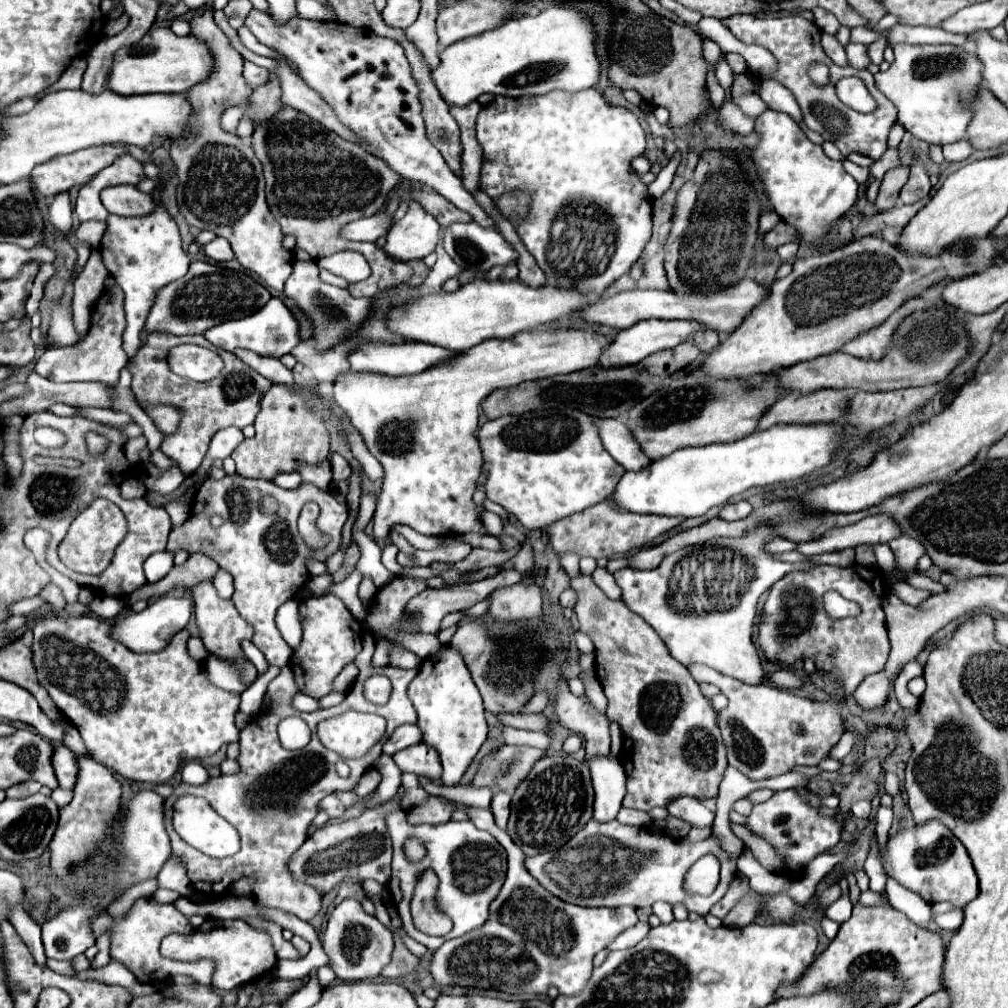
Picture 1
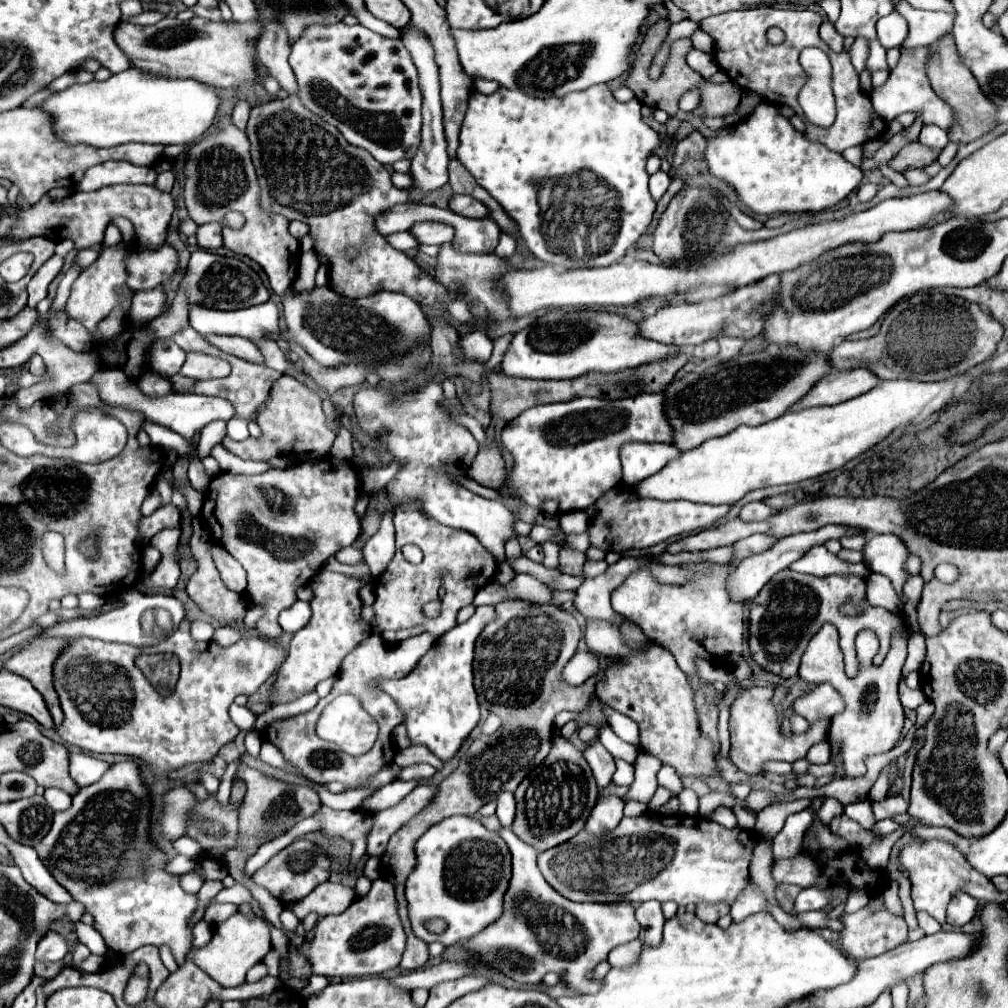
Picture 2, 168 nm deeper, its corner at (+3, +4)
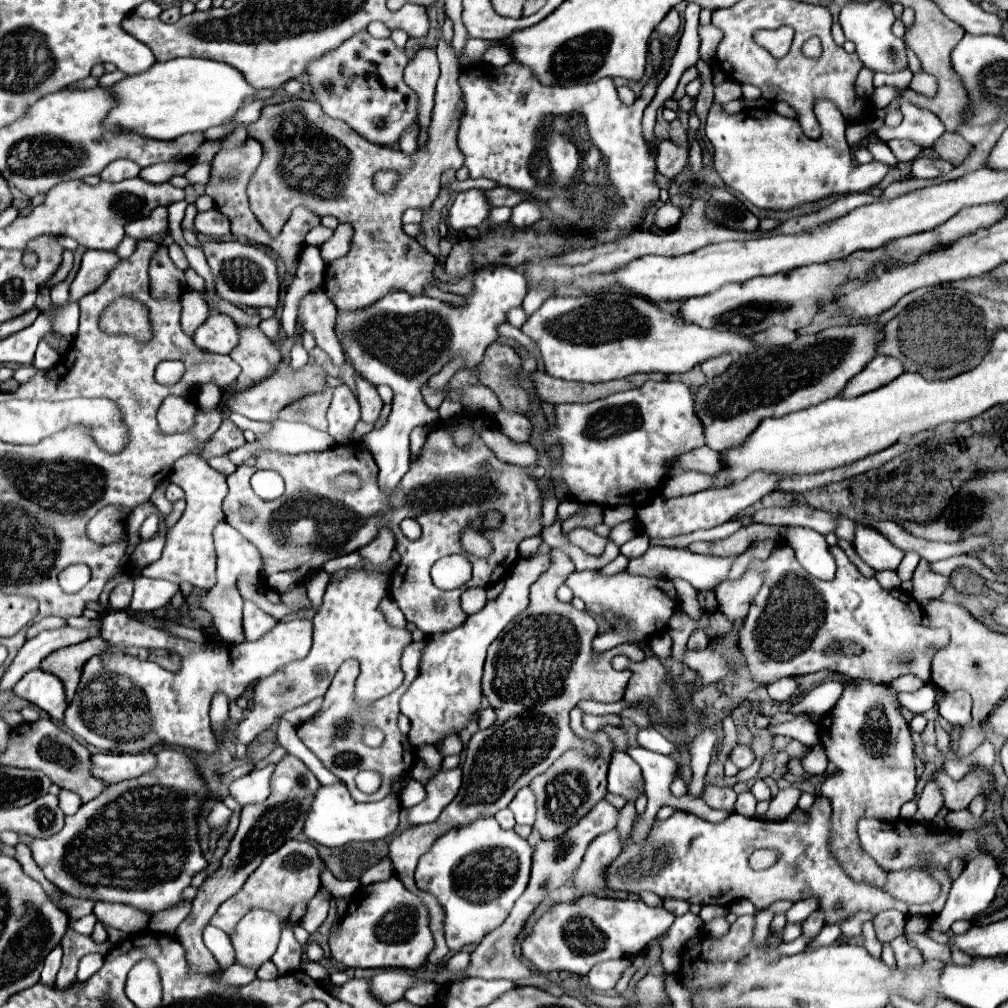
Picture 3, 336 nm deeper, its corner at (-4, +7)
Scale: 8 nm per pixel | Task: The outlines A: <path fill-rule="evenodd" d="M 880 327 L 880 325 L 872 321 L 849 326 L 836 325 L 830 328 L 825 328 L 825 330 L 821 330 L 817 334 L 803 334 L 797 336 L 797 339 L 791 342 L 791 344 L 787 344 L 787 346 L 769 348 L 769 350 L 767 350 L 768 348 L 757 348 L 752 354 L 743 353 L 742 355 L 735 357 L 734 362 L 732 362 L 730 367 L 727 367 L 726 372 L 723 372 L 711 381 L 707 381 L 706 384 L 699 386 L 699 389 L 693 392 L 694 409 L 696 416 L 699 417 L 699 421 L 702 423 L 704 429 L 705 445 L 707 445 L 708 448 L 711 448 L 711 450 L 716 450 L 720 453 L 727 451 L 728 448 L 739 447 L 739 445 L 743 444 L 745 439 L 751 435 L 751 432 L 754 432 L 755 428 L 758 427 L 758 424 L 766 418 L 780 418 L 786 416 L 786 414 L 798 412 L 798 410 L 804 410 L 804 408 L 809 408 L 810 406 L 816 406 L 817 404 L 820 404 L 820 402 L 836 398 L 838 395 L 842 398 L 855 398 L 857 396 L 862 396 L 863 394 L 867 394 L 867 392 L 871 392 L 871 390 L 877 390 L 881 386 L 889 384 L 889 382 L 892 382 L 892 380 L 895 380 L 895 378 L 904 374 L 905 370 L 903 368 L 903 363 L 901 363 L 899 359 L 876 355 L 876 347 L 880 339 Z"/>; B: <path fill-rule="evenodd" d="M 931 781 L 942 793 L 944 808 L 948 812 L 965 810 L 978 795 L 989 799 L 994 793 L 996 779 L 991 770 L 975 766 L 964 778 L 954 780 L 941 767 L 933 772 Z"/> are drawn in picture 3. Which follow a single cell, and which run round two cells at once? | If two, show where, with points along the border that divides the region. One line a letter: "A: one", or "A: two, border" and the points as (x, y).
A: two, border (876, 355), (845, 384), (838, 394)
B: one

